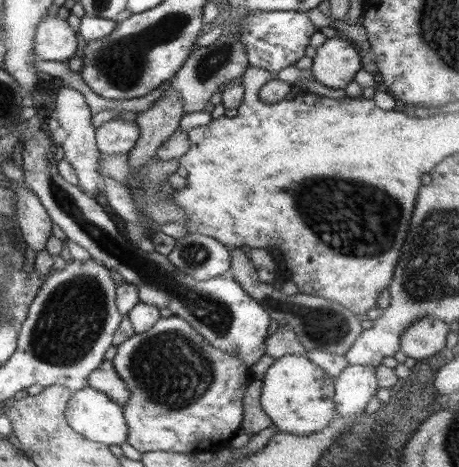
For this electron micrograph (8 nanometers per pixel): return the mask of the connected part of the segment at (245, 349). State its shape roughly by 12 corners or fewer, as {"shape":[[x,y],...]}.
{"shape":[[36,122],[19,132],[23,180],[90,259],[172,307],[248,369],[270,316],[230,275],[195,280],[135,248],[56,168]]}

